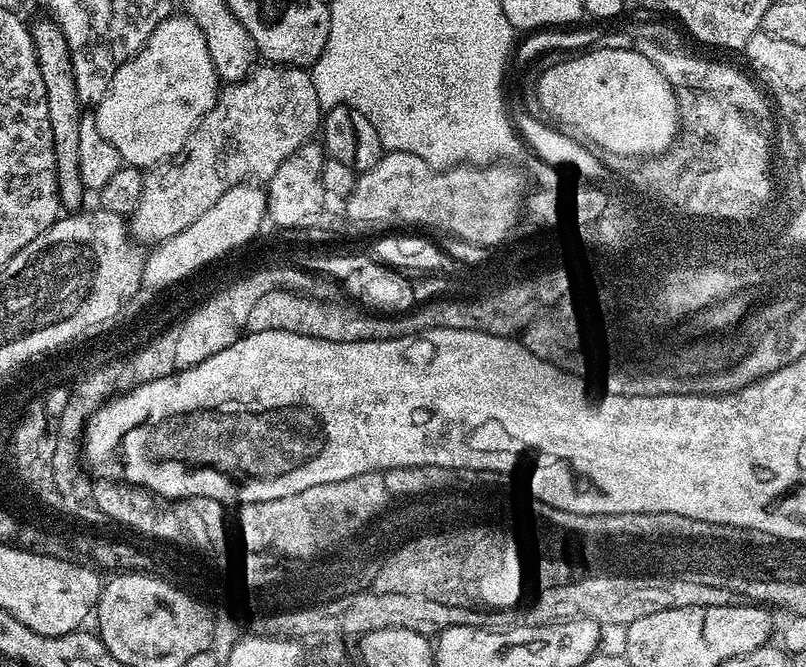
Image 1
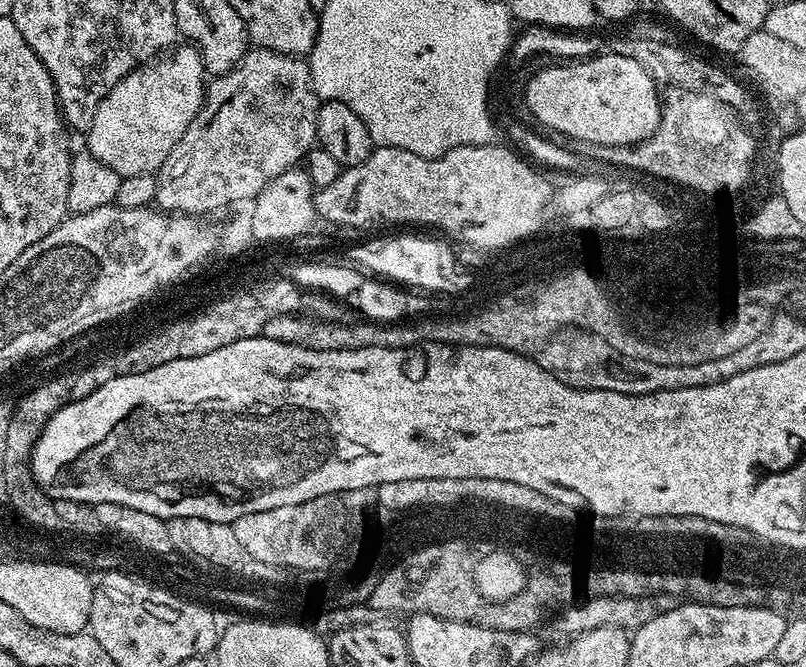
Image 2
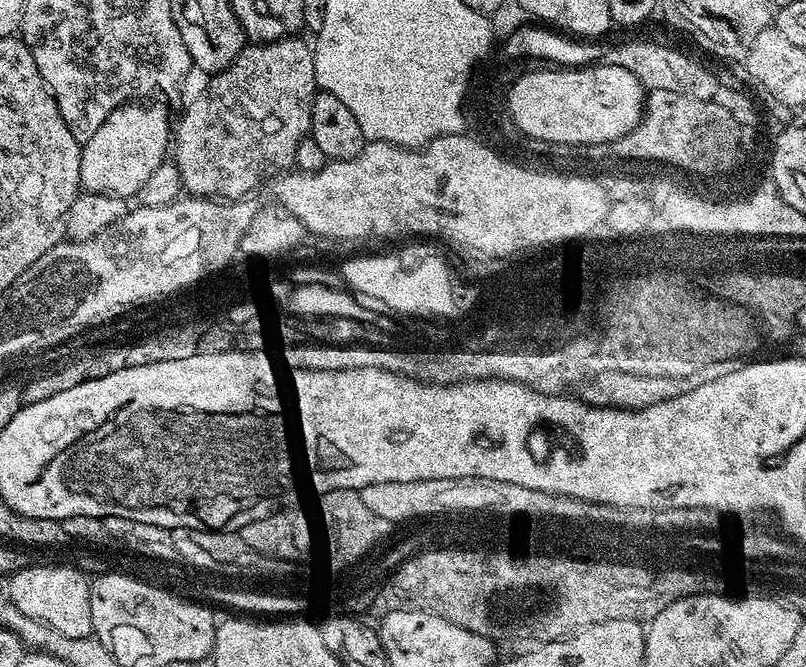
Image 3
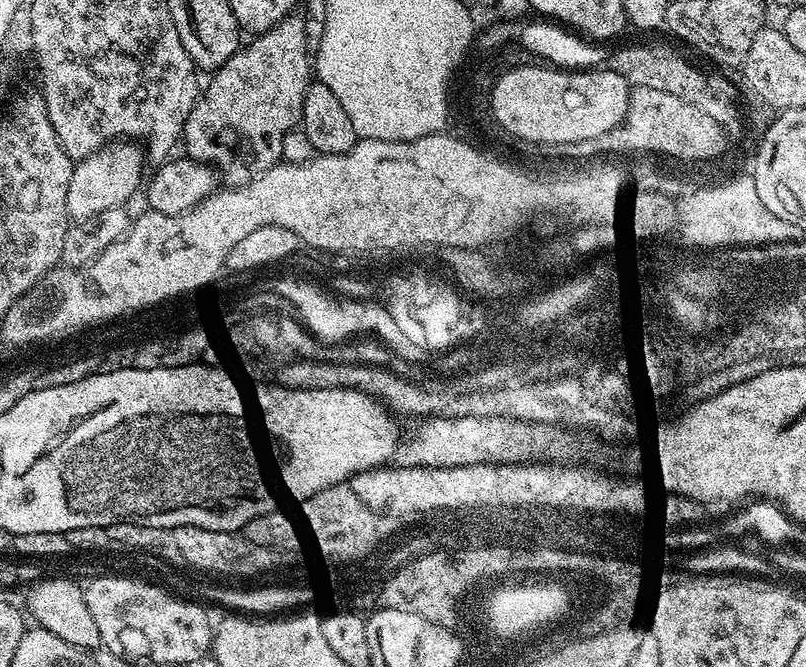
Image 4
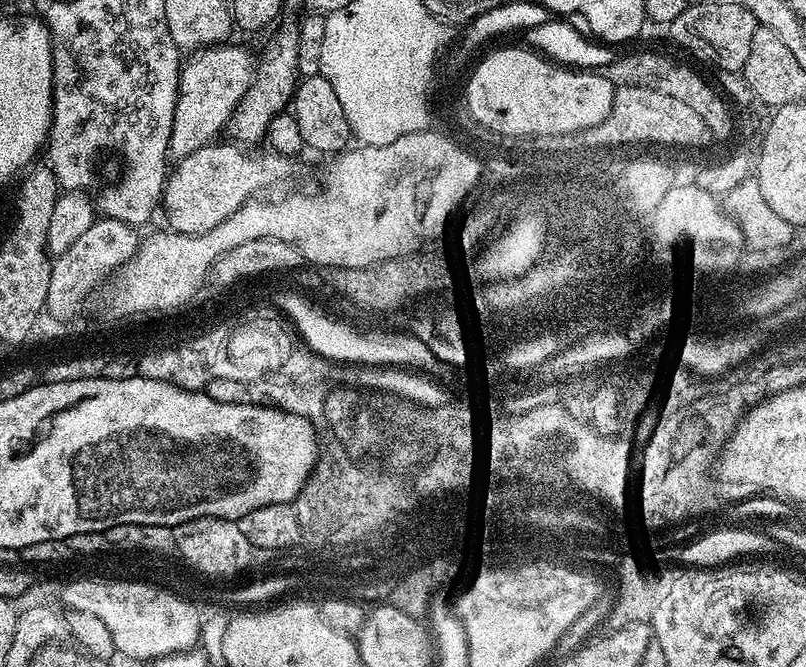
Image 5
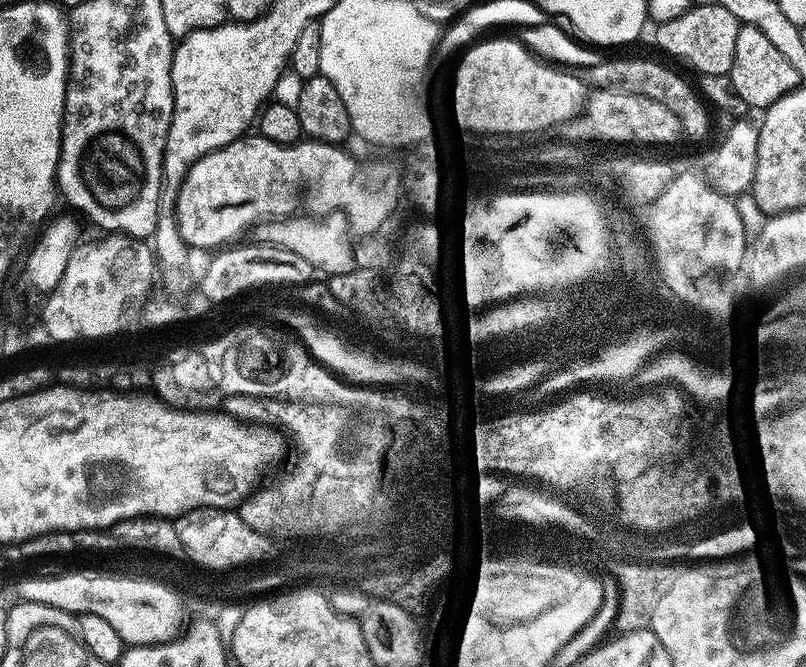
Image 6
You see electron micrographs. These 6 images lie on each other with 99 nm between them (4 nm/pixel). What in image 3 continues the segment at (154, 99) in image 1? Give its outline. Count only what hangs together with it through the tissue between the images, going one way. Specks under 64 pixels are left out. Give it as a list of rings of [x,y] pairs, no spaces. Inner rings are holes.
[[[125,102],[121,108],[114,110],[110,114],[110,118],[106,118],[106,122],[102,122],[102,126],[98,128],[98,134],[94,134],[94,138],[90,138],[84,143],[80,149],[80,182],[81,185],[89,193],[100,194],[104,193],[109,196],[123,196],[125,198],[132,198],[139,193],[140,187],[146,182],[146,178],[150,178],[150,174],[154,174],[154,170],[158,170],[158,166],[165,163],[166,156],[164,151],[169,151],[170,148],[170,128],[168,132],[168,112],[160,104],[152,104],[156,102]]]

